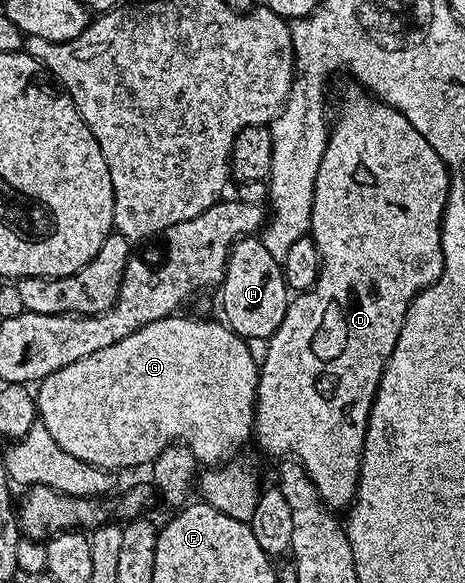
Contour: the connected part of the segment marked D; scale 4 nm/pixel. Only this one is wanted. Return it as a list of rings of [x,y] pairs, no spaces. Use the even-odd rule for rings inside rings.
[[[348,81],[344,87],[344,92],[340,95],[340,104],[336,107],[336,119],[331,120],[330,130],[328,132],[328,144],[326,145],[326,153],[322,153],[322,165],[315,175],[314,181],[314,205],[312,206],[312,240],[318,245],[318,253],[320,254],[320,272],[314,281],[314,285],[308,291],[301,291],[289,302],[286,309],[286,317],[282,317],[282,325],[278,325],[278,329],[273,333],[272,338],[267,340],[266,347],[268,352],[265,353],[264,359],[259,364],[260,380],[258,381],[258,389],[256,390],[256,422],[254,424],[254,443],[257,443],[262,450],[268,455],[280,455],[279,457],[291,457],[296,459],[304,468],[310,477],[310,481],[314,481],[314,485],[318,489],[318,493],[323,497],[326,506],[333,509],[351,508],[352,500],[356,498],[356,486],[360,483],[360,458],[364,452],[364,440],[368,438],[368,418],[372,412],[372,403],[376,399],[376,390],[380,384],[380,378],[384,372],[384,366],[390,361],[390,357],[394,353],[394,345],[398,341],[398,333],[402,333],[402,325],[404,318],[408,312],[408,306],[416,300],[417,295],[421,291],[426,290],[434,281],[440,279],[440,274],[444,268],[444,250],[440,244],[440,226],[444,220],[444,210],[448,204],[448,167],[442,161],[442,157],[438,157],[438,153],[434,153],[434,145],[430,145],[430,141],[426,141],[426,137],[422,137],[414,125],[410,125],[410,121],[406,121],[406,117],[398,109],[394,109],[389,103],[384,103],[375,95],[364,90],[359,83]]]

